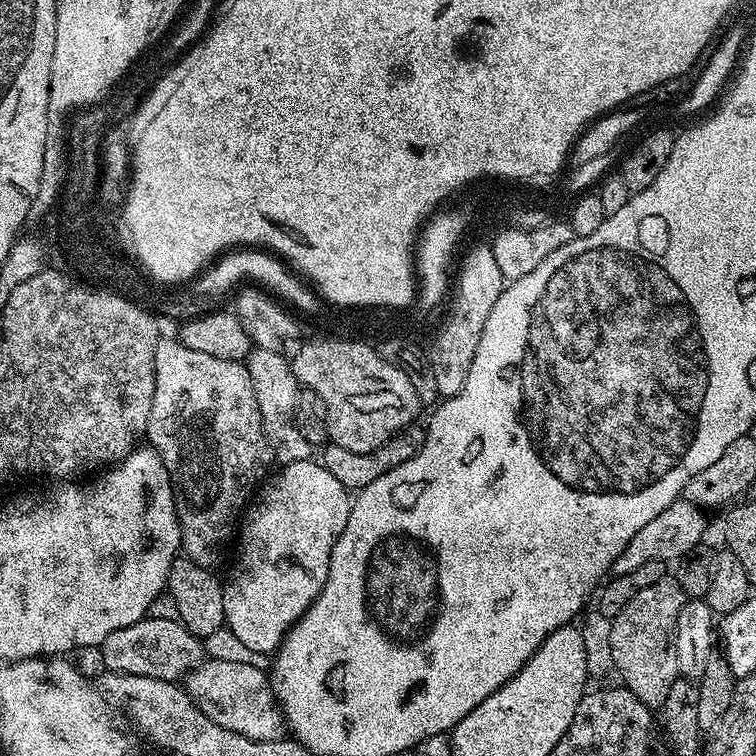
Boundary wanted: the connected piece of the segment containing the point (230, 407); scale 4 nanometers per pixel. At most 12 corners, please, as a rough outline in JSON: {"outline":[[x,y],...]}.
{"outline":[[161,338],[146,440],[183,555],[220,551],[274,453],[247,367]]}

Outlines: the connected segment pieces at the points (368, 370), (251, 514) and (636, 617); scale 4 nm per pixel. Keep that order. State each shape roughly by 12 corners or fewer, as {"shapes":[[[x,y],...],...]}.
{"shapes":[[[363,339],[290,360],[322,398],[329,441],[356,454],[422,411],[414,382]],[[283,465],[239,521],[224,622],[275,653],[318,598],[349,489]],[[676,578],[638,590],[611,617],[623,687],[659,709],[680,676]]]}

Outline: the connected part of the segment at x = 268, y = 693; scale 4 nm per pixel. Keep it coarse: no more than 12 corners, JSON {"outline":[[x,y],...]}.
{"outline":[[205,659],[186,691],[218,726],[282,740],[270,676],[244,660]]}

